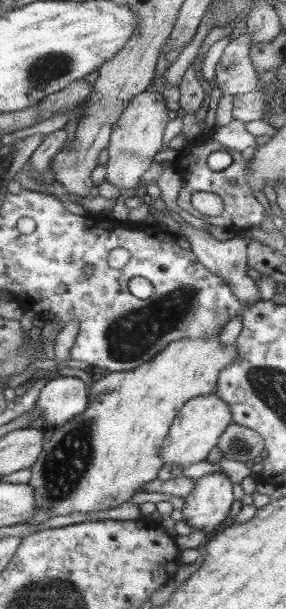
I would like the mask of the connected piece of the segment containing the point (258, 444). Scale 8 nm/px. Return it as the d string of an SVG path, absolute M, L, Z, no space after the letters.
M235 423L225 429L218 446L225 459L237 459L247 464L251 464L265 449L264 440L259 433Z

